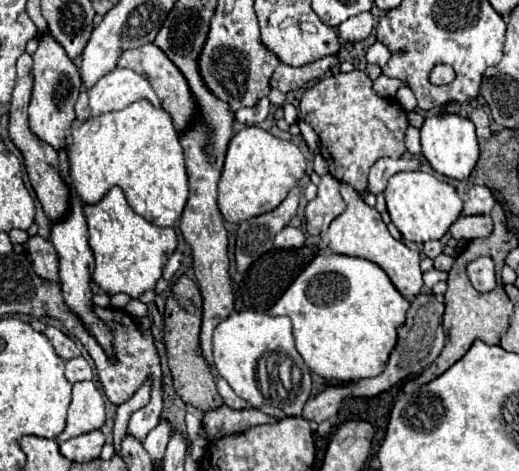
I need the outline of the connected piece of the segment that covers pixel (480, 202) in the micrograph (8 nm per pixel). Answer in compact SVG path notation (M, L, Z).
M477 185L463 195L463 203L463 215L489 215L495 205L495 199L487 187Z

